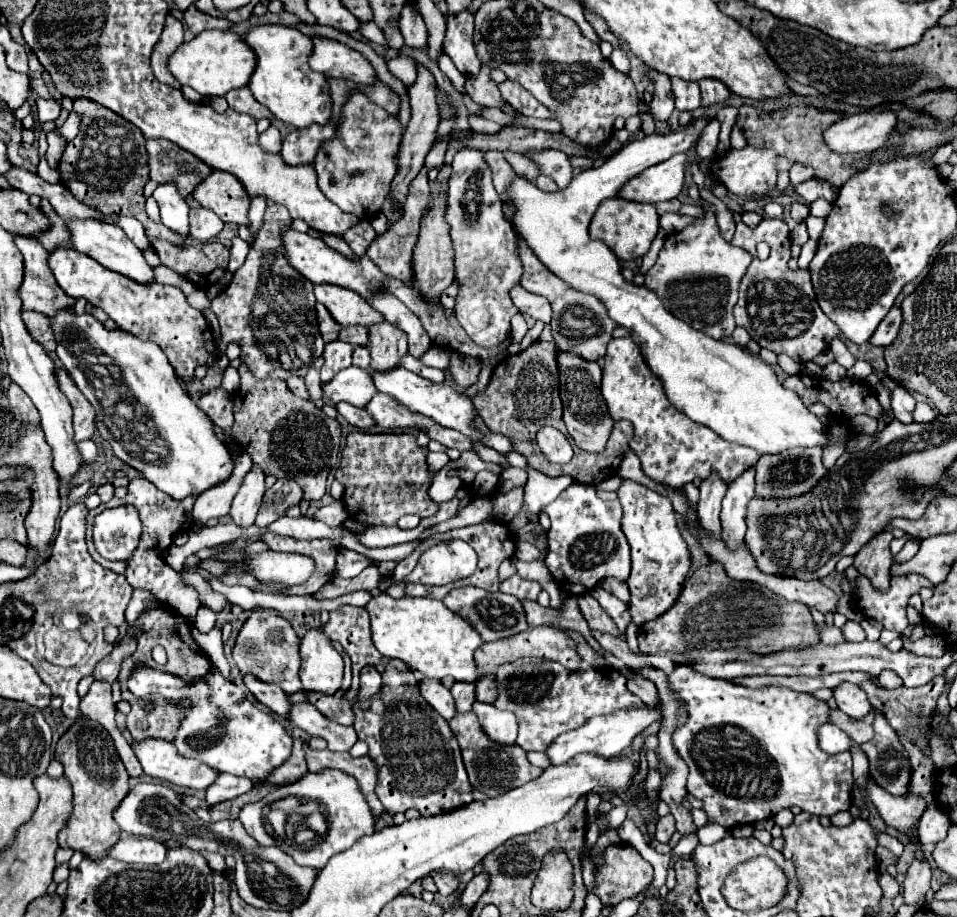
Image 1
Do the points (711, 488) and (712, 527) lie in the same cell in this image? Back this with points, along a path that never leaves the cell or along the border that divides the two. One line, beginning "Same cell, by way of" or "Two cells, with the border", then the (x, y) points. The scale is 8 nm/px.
Same cell, by way of (709, 507)

